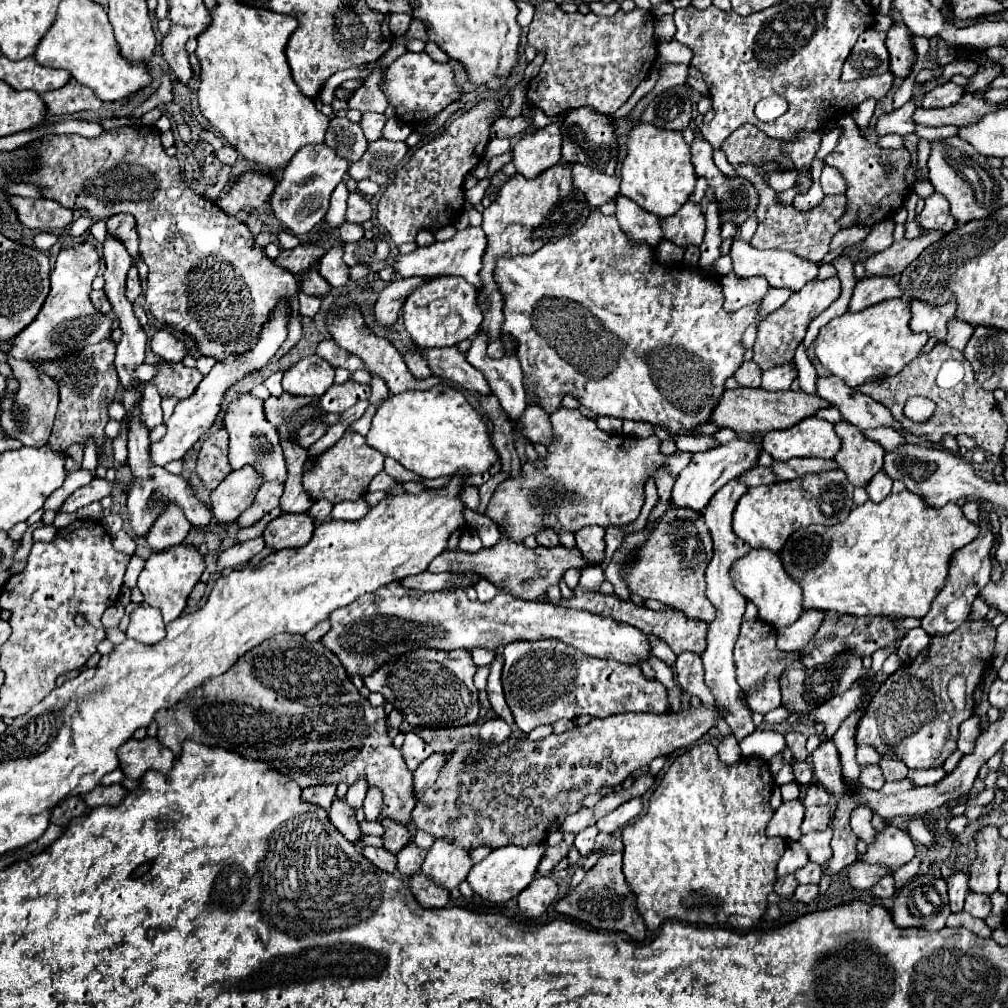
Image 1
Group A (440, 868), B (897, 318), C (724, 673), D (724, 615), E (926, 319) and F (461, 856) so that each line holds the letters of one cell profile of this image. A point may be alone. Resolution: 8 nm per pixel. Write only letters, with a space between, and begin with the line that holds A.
A F
B
C D
E

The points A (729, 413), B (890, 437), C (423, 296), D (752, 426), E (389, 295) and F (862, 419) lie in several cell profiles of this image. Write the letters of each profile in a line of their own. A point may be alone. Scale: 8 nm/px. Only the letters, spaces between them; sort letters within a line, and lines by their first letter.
A D
B
C
E
F

